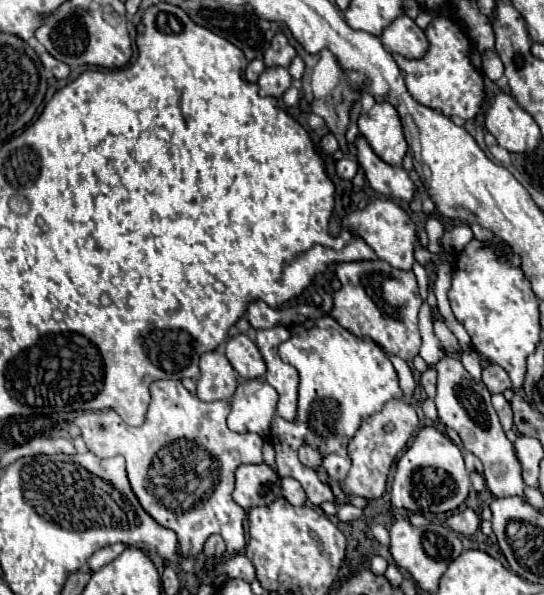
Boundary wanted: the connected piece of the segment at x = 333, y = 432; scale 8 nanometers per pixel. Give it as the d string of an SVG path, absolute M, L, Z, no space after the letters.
M330 315L292 325L290 339L280 343L278 355L300 373L296 419L288 423L276 415L270 427L272 437L276 439L272 443L276 449L278 475L300 481L312 505L320 505L324 501L332 501L334 495L330 487L320 483L314 469L300 463L298 447L302 445L302 441L324 447L324 467L334 481L340 481L340 477L348 473L350 465L348 455L344 453L344 441L348 441L348 437L356 433L364 417L380 411L384 403L402 397L398 373L380 345L376 345L368 337L364 339L352 335Z

